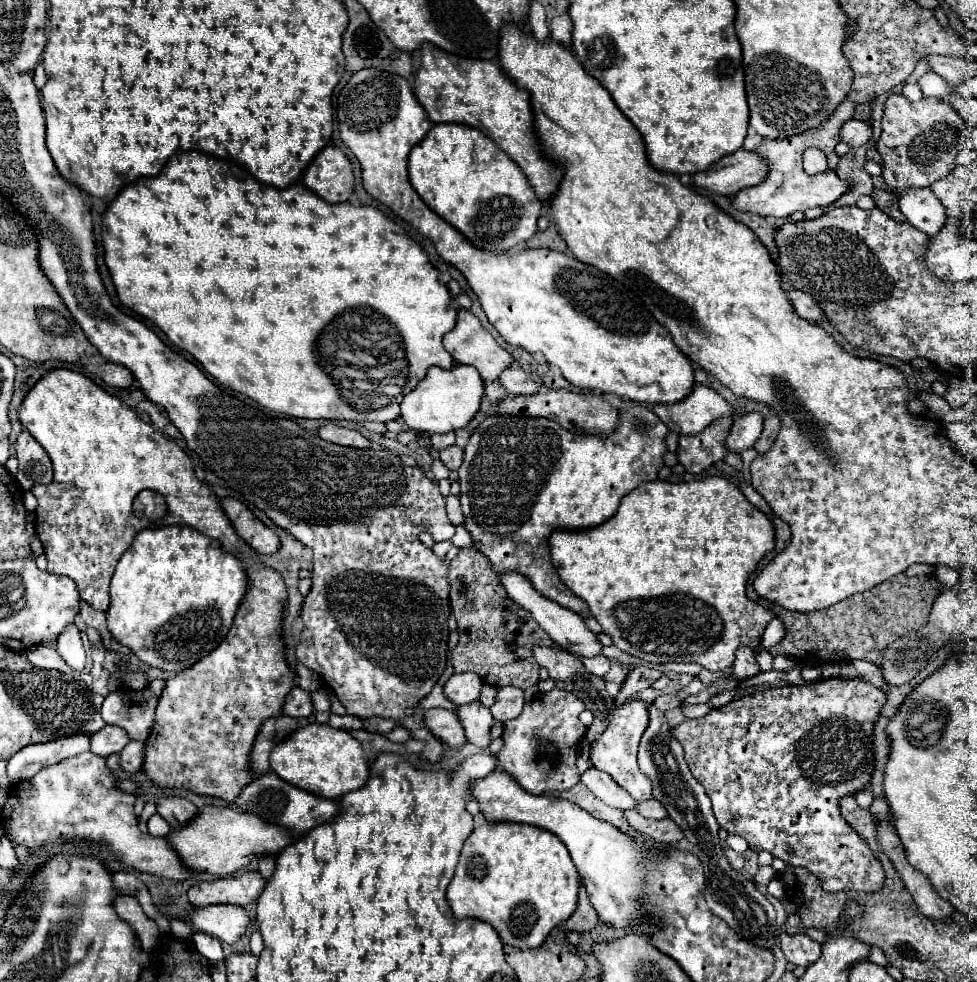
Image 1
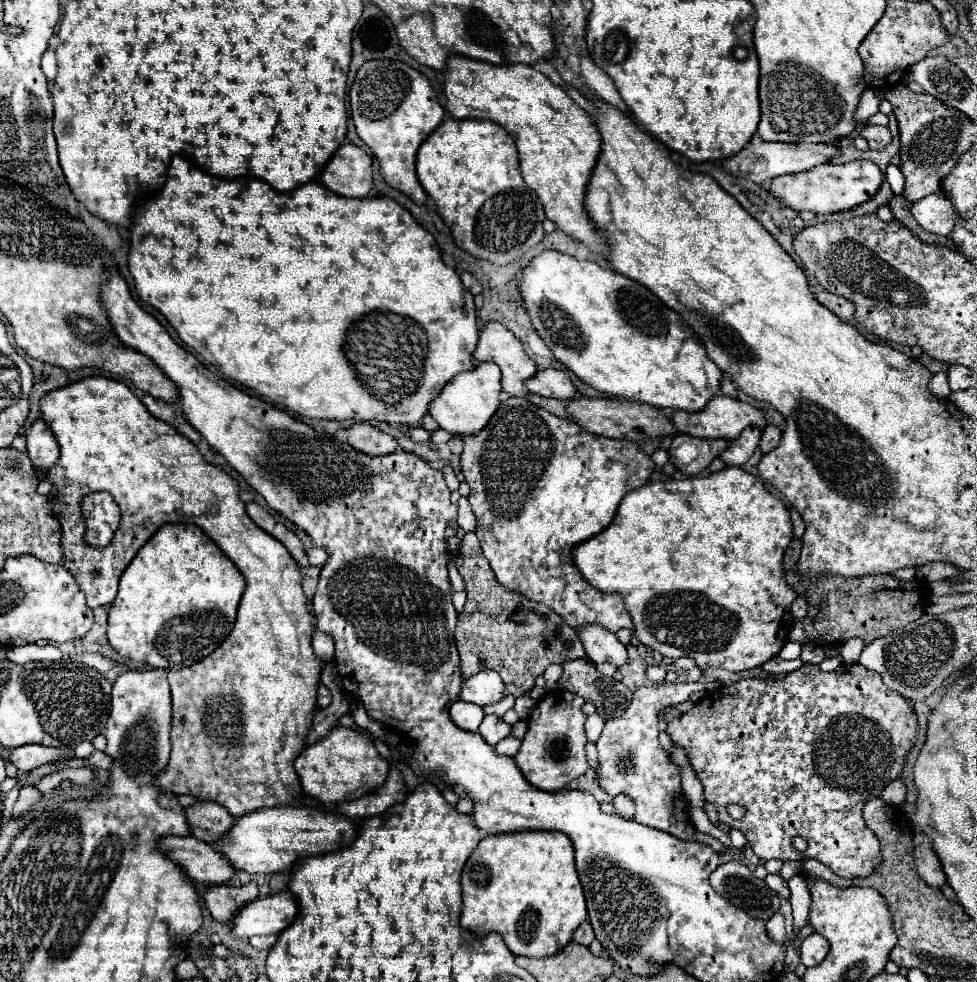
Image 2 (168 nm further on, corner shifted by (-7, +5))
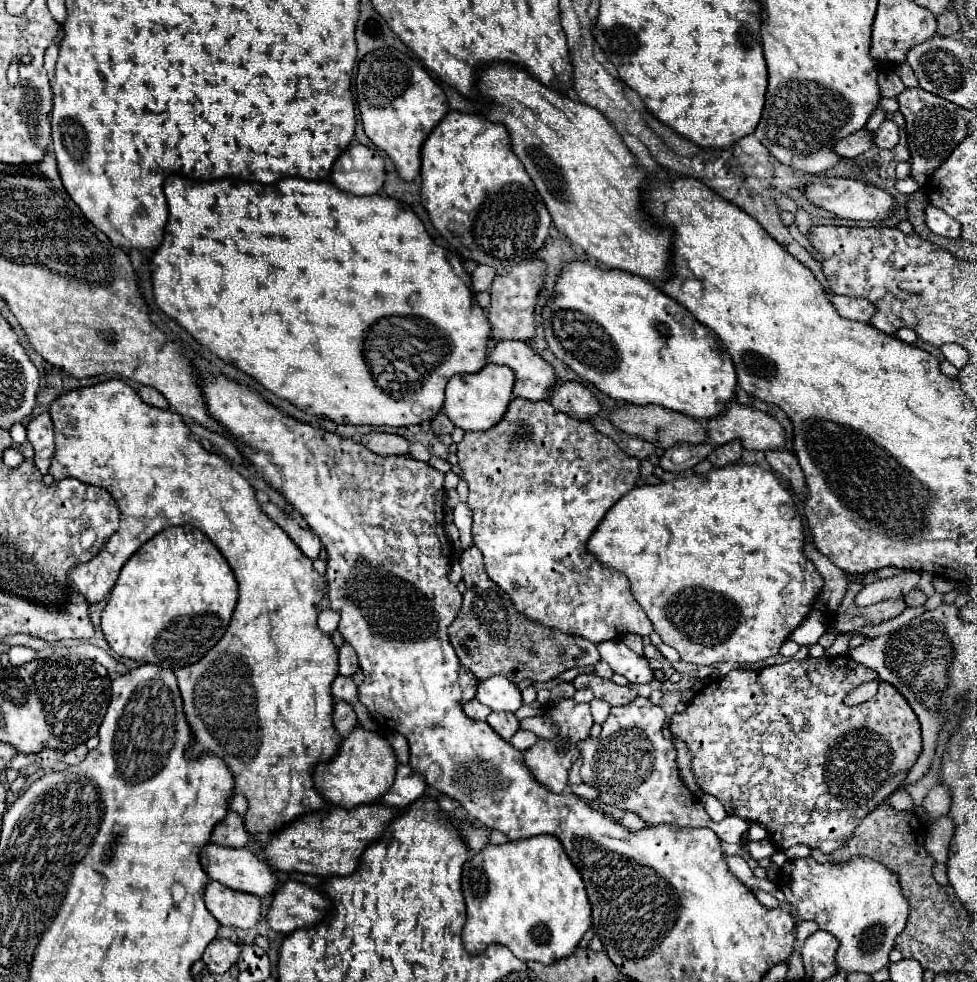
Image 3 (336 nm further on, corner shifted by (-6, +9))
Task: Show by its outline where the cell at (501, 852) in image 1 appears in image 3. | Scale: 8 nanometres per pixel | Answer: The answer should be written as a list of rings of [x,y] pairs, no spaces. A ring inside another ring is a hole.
[[[536,835],[530,839],[508,841],[504,845],[486,845],[464,863],[462,891],[468,911],[468,919],[462,929],[462,943],[472,955],[482,953],[490,943],[502,943],[522,961],[534,959],[550,965],[556,959],[568,957],[592,923],[582,877],[554,835]]]

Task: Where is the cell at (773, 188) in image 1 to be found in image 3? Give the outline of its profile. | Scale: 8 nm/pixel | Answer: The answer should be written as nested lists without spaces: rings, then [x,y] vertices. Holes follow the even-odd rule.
[[[818,175],[816,181],[806,181],[802,193],[808,199],[808,203],[844,219],[866,219],[866,221],[886,219],[894,207],[894,199],[884,189],[868,183],[866,179],[856,179],[856,177]]]

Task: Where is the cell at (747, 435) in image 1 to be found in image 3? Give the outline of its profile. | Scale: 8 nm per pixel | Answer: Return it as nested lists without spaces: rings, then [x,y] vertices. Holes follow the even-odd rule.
[[[734,439],[734,441],[730,441],[730,443],[726,443],[726,445],[720,445],[718,449],[714,449],[714,451],[708,455],[708,459],[710,459],[710,463],[712,463],[714,467],[726,467],[726,465],[730,465],[730,463],[736,463],[736,461],[742,457],[742,451],[744,451],[742,441],[740,441],[740,439]]]

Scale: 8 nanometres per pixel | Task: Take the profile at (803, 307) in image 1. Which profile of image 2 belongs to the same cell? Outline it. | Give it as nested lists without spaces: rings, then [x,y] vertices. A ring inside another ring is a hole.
[[[817,291],[815,297],[817,297],[817,301],[821,305],[825,305],[827,309],[831,309],[841,319],[851,319],[853,313],[855,313],[855,305],[849,299],[841,297],[841,295],[833,295],[829,291]]]

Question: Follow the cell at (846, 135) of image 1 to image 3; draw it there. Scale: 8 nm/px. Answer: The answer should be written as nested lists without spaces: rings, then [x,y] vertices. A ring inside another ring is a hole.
[[[884,121],[874,133],[874,143],[880,149],[892,149],[898,143],[898,127],[892,121]]]

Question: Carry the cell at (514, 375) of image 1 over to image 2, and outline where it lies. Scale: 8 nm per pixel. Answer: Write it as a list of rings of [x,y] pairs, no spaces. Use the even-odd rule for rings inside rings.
[[[559,369],[539,371],[539,375],[531,377],[525,385],[531,393],[541,395],[541,397],[553,397],[553,399],[561,399],[561,401],[579,397],[579,391],[575,389],[575,385],[567,377],[567,373],[559,371]]]

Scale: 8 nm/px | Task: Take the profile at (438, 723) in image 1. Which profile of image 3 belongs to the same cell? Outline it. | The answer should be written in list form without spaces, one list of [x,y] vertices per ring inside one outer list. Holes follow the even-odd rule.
[[[472,699],[472,701],[464,703],[464,713],[474,721],[486,721],[486,717],[490,715],[490,709],[486,709],[486,705],[482,705],[480,701]]]

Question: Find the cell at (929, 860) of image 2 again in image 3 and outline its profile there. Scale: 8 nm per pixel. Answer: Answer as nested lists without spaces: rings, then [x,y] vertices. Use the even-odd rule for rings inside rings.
[[[940,817],[928,827],[928,837],[926,837],[926,851],[934,857],[936,863],[946,863],[948,861],[948,843],[954,835],[954,825],[948,821],[948,817]]]

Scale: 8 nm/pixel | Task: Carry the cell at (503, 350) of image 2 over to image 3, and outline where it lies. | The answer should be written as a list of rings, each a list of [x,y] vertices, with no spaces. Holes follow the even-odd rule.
[[[496,341],[494,349],[488,353],[488,361],[508,365],[514,371],[516,397],[524,397],[530,401],[546,399],[548,389],[556,383],[554,369],[524,341]]]

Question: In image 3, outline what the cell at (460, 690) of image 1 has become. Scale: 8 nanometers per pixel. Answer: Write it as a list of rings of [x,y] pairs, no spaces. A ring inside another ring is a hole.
[[[492,675],[490,679],[480,681],[476,689],[476,699],[488,705],[492,711],[514,713],[522,705],[520,689],[502,675]]]

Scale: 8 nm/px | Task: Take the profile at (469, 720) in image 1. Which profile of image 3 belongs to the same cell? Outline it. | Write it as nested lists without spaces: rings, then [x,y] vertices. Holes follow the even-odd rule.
[[[490,713],[488,725],[506,741],[520,729],[518,719],[516,719],[514,713]]]

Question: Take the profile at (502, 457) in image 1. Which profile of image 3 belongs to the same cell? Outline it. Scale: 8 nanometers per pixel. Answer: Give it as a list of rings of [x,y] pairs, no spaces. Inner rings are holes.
[[[516,397],[510,401],[508,411],[504,413],[502,421],[498,425],[494,425],[488,431],[466,431],[464,439],[458,443],[458,465],[462,467],[462,479],[468,483],[468,507],[472,509],[472,535],[474,535],[474,545],[482,551],[484,555],[484,565],[486,565],[486,573],[488,577],[500,587],[504,589],[510,599],[514,601],[516,609],[520,613],[524,613],[530,619],[542,621],[548,627],[560,629],[568,635],[580,635],[592,643],[600,643],[606,639],[618,639],[626,633],[636,633],[636,635],[650,635],[652,633],[652,625],[650,619],[646,617],[646,613],[640,609],[638,601],[634,601],[632,593],[630,593],[630,583],[628,579],[612,569],[606,569],[602,565],[598,565],[598,561],[594,561],[594,557],[590,557],[590,553],[586,551],[586,543],[590,539],[590,535],[596,531],[596,527],[600,525],[600,521],[604,519],[604,515],[608,513],[608,509],[630,489],[636,487],[638,475],[640,475],[640,461],[636,457],[628,457],[610,437],[598,433],[588,421],[578,421],[568,417],[566,413],[556,411],[548,401],[526,401],[522,397]]]

